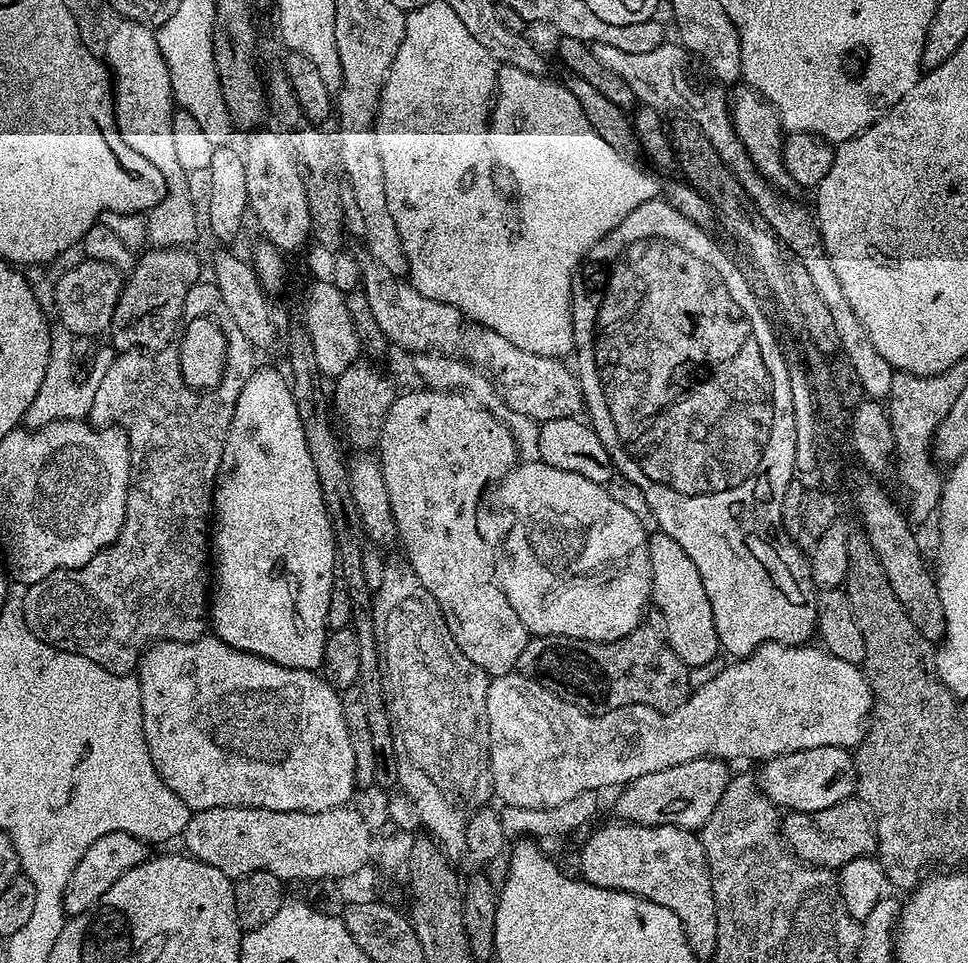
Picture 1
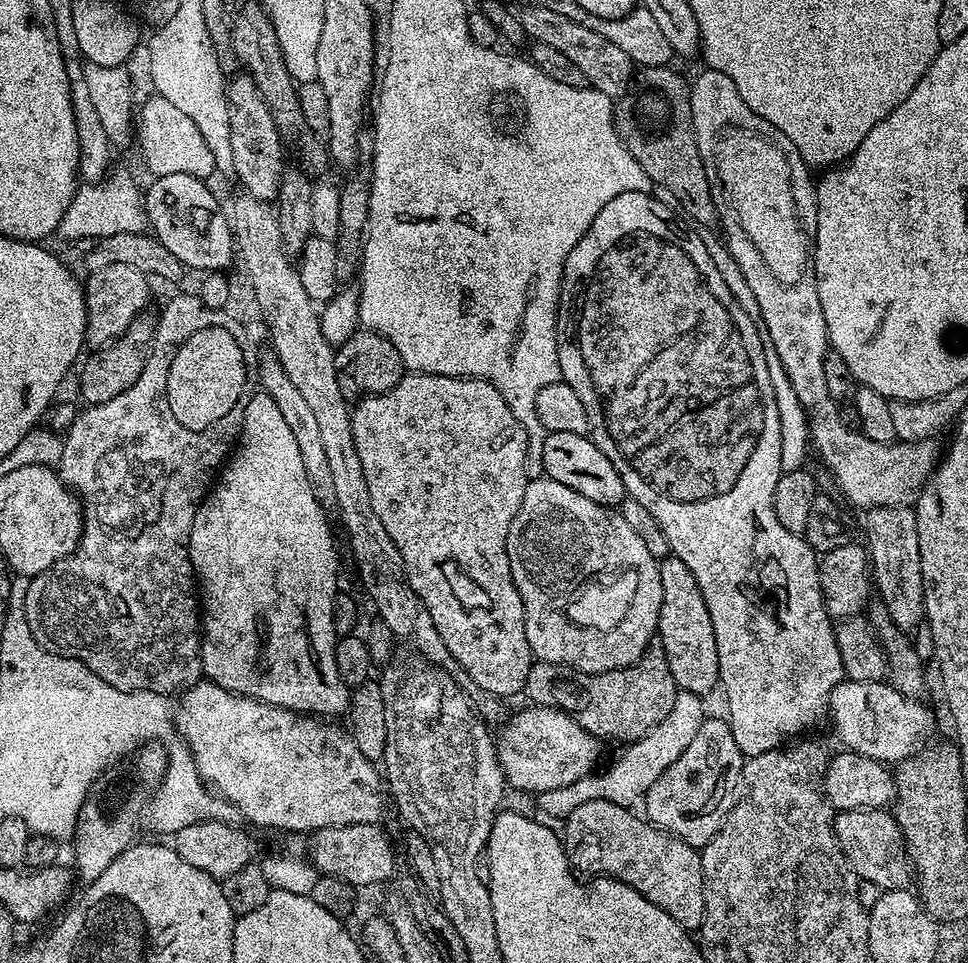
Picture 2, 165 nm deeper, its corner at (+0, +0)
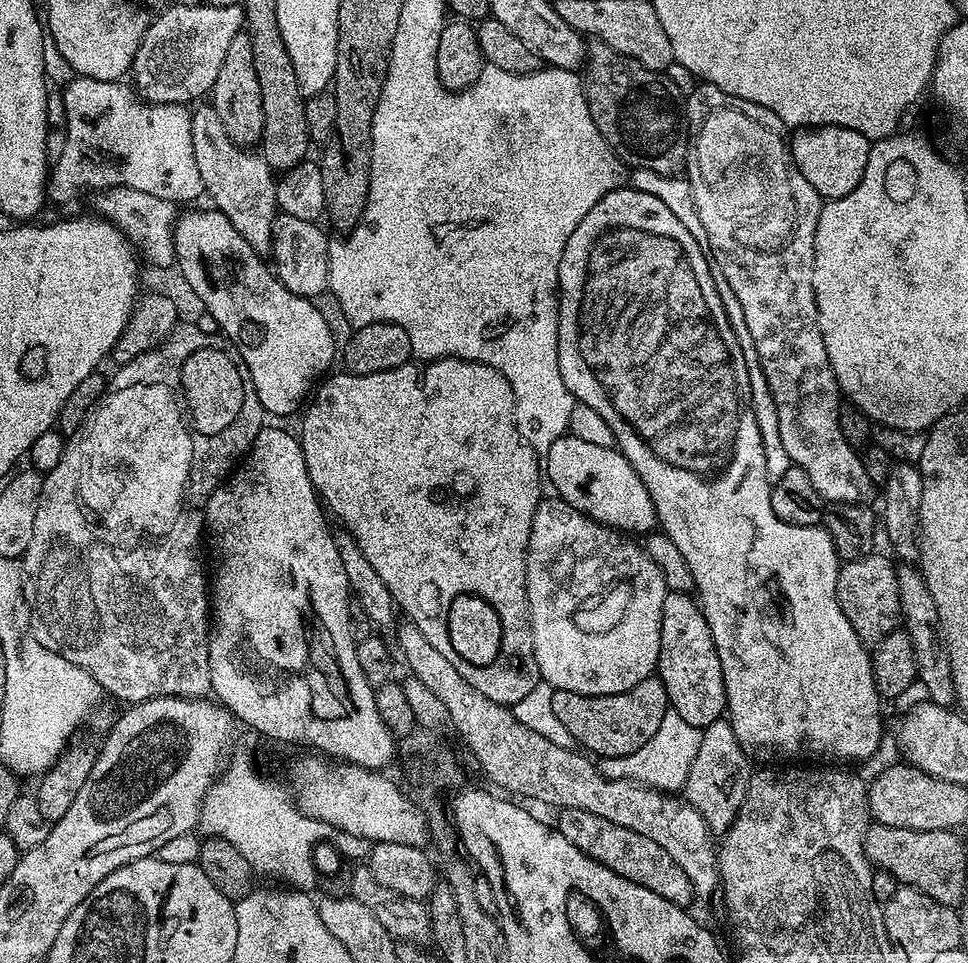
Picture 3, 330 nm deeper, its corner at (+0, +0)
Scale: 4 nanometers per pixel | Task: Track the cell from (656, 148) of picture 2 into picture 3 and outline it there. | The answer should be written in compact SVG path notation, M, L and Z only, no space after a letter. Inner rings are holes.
M589 39L586 44L586 71L582 79L584 97L590 106L590 118L594 118L594 126L598 126L602 138L606 138L608 145L625 165L633 169L654 170L663 176L675 176L685 171L690 139L686 119L686 96L683 91L680 93L679 86L668 74L642 66L642 62L615 52L601 40Z

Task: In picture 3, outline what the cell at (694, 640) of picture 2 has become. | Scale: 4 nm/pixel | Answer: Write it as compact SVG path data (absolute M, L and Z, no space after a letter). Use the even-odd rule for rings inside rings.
M669 591L664 597L660 657L656 667L661 682L666 686L671 711L682 714L690 726L703 730L725 715L728 699L718 650L704 611L687 592Z

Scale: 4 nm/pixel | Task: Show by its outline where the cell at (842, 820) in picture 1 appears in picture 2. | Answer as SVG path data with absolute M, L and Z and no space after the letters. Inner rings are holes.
M883 808L840 810L835 813L834 827L836 829L836 841L840 843L840 848L844 851L844 855L848 857L849 864L855 868L857 877L861 881L877 884L882 890L907 889L913 883L914 869L908 855L908 845L904 843L902 830L891 811Z

